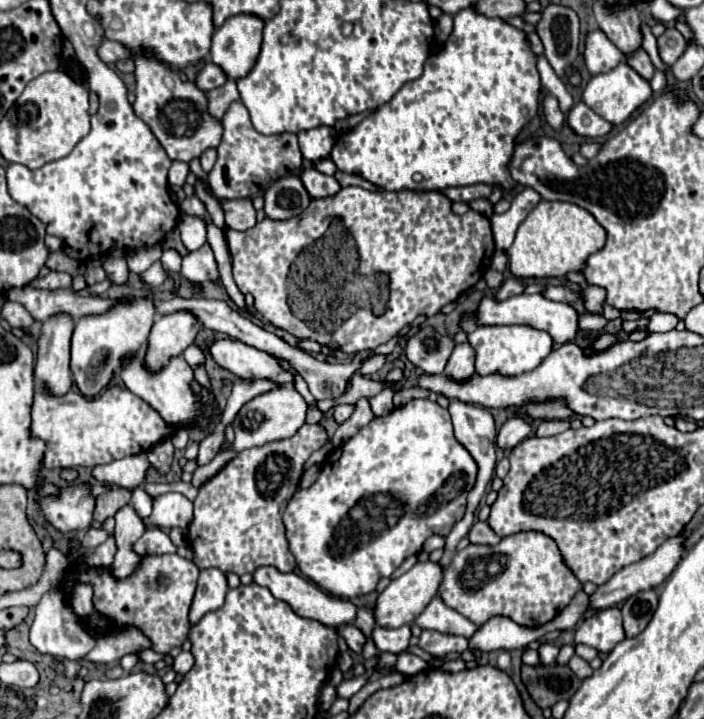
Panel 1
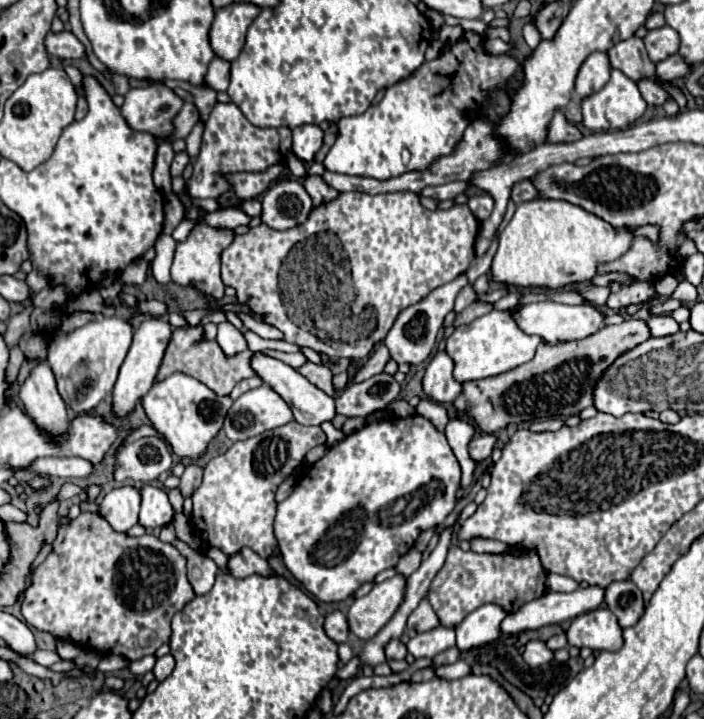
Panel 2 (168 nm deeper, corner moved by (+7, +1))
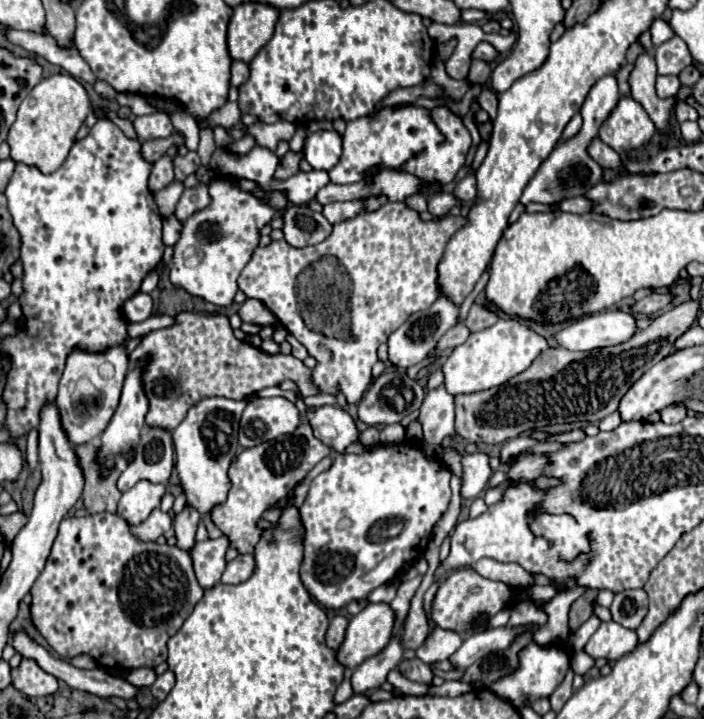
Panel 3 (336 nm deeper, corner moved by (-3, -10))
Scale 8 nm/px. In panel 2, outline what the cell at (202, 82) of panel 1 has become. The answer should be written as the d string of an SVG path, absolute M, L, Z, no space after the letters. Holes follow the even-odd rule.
M214 58L208 66L208 74L206 74L206 86L214 88L214 90L226 90L228 88L228 80L230 80L230 62L222 60L222 58Z

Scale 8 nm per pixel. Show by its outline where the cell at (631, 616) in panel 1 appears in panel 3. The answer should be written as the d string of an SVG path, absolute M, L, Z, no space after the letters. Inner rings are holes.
M628 589L614 595L610 605L612 619L626 629L638 629L648 613L648 597L644 589Z

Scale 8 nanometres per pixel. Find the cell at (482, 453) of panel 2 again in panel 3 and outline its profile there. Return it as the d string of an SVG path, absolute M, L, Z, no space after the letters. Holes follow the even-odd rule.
M472 453L464 455L462 459L462 499L476 499L490 481L490 457L486 453Z

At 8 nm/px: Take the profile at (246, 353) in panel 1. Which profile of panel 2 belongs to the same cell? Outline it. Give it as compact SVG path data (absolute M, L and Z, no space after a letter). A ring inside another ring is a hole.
M256 352L256 354L254 354L254 360L252 360L250 364L252 364L252 368L256 370L256 374L288 402L288 406L290 406L292 412L294 412L294 420L296 420L298 424L318 426L318 424L322 424L322 422L332 422L332 418L336 416L334 398L328 396L328 394L324 394L320 388L314 388L314 384L310 384L298 370L290 368L288 364L276 360L276 358L264 356L262 352Z

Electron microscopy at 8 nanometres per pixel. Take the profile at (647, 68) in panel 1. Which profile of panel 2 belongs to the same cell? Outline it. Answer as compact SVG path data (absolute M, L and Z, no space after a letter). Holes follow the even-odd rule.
M640 80L638 88L642 92L642 98L652 106L662 106L666 100L672 100L672 96L662 86L656 86L650 80Z

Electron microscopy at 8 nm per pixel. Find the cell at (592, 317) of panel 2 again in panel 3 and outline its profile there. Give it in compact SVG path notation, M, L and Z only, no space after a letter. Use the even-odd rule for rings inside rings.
M608 309L566 323L560 331L556 331L554 339L560 347L570 351L592 351L624 343L634 335L634 331L636 325L630 313Z

